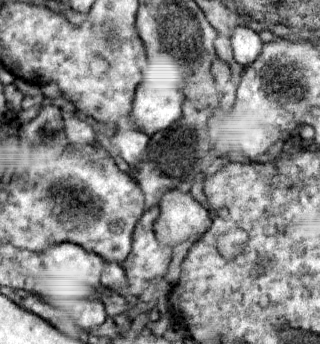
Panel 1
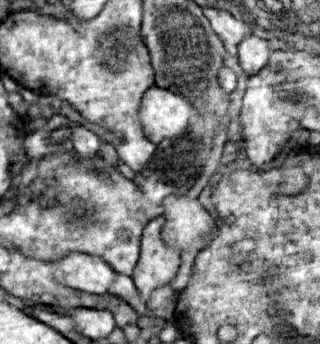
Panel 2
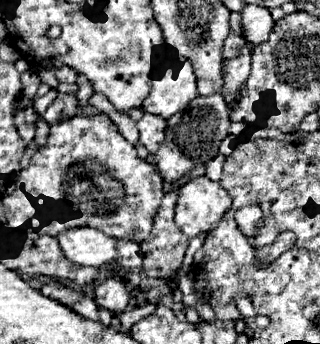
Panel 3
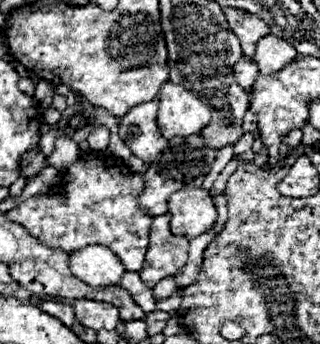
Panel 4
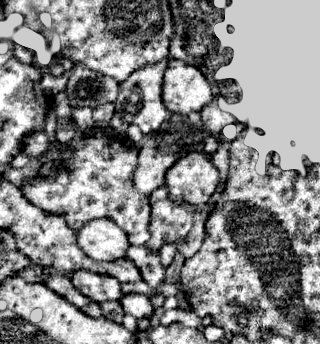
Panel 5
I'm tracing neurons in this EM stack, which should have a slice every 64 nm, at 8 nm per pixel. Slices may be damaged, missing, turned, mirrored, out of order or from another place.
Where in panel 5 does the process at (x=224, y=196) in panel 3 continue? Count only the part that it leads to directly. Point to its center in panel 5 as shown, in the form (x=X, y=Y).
(x=193, y=181)

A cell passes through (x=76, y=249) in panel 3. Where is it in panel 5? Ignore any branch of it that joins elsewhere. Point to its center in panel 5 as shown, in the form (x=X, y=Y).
(x=101, y=240)

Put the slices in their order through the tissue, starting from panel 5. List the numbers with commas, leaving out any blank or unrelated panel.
5, 4, 2, 1, 3

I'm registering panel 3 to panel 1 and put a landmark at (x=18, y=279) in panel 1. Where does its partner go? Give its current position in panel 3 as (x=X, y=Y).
(x=39, y=265)

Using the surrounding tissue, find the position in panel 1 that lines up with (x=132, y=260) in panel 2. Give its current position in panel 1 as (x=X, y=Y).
(x=125, y=251)

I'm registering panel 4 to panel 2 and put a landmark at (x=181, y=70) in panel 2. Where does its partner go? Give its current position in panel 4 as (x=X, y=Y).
(x=196, y=66)

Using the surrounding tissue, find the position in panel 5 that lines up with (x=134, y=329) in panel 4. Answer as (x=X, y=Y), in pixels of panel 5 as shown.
(x=135, y=301)

